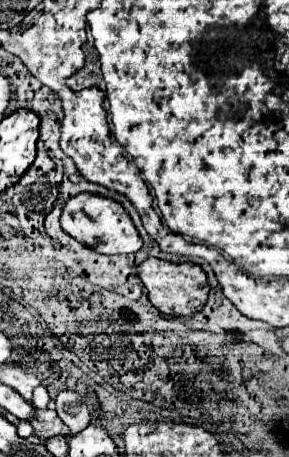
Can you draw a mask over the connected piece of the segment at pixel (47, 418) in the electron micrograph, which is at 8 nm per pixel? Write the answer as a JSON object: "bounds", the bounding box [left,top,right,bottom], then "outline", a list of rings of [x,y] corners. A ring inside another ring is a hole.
{"bounds":[30,409,68,438],"outline":[[[37,409],[34,415],[34,420],[30,422],[34,426],[34,434],[38,434],[40,438],[50,438],[50,436],[56,436],[56,434],[62,434],[62,436],[68,436],[68,428],[62,424],[62,420],[58,418],[55,410],[51,409]]]}

